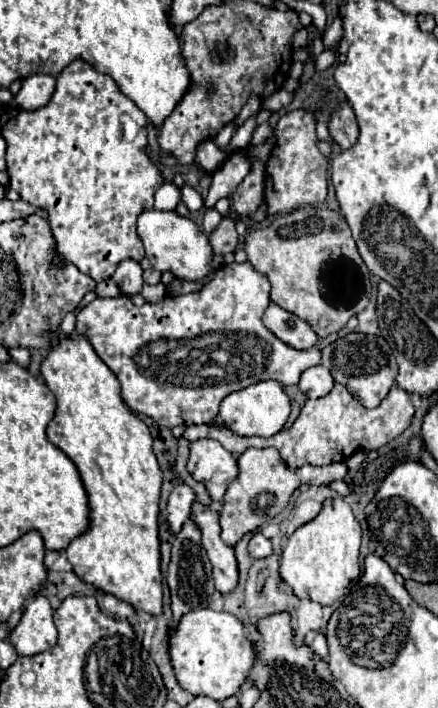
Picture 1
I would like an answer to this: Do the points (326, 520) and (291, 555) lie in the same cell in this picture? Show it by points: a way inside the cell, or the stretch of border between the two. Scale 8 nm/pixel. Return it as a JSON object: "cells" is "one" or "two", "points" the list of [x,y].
{"cells":"one","points":[[311,553]]}

